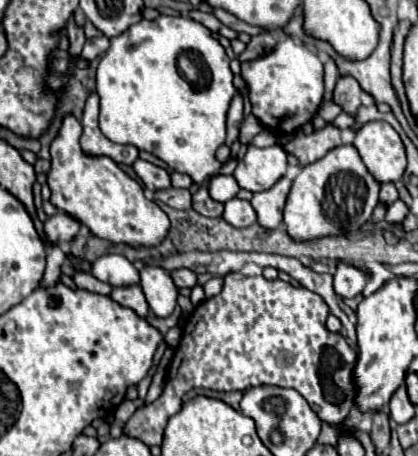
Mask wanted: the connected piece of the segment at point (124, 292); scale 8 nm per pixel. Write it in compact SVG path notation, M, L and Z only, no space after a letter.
M138 285L116 287L116 289L112 289L110 297L116 303L120 303L122 307L132 309L138 317L146 317L148 315L148 303L146 303L146 297L144 297L144 293L142 293L142 289Z

